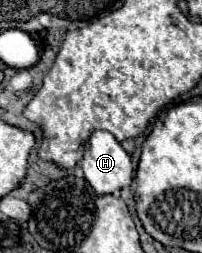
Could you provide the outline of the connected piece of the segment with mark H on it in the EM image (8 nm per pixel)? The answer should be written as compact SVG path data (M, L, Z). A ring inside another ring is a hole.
M97 130L91 134L81 160L85 180L99 196L117 194L133 180L133 164L113 134Z

